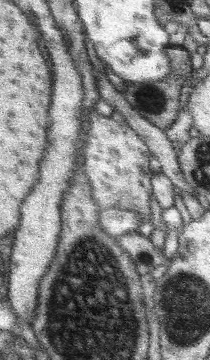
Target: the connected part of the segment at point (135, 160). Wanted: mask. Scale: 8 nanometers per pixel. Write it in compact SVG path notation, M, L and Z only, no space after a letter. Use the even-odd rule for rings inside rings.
M93 111L88 114L90 129L87 132L88 146L84 148L85 168L92 194L97 206L102 210L115 208L125 211L137 211L143 223L152 223L151 219L151 180L157 174L152 168L153 152L127 123L117 122Z

